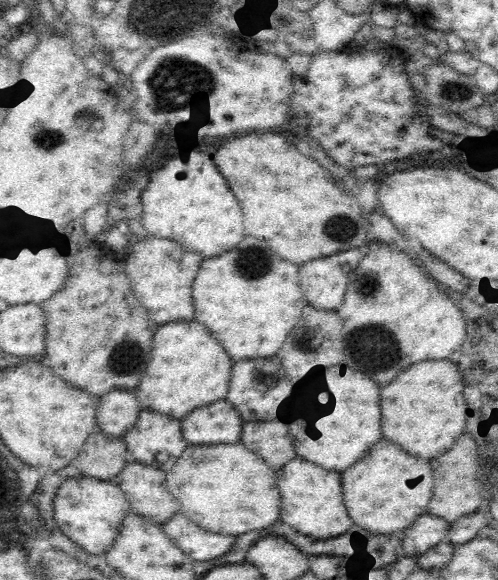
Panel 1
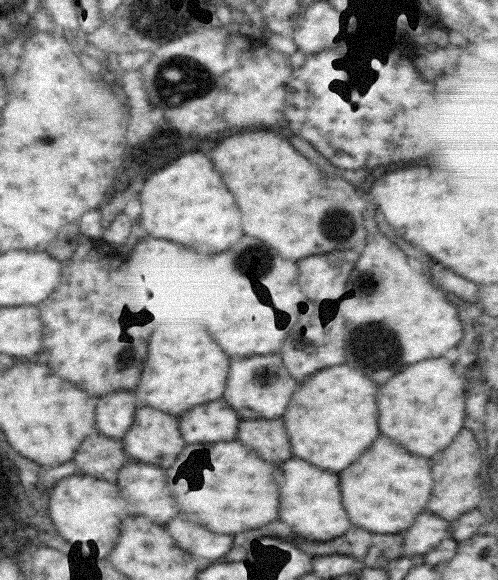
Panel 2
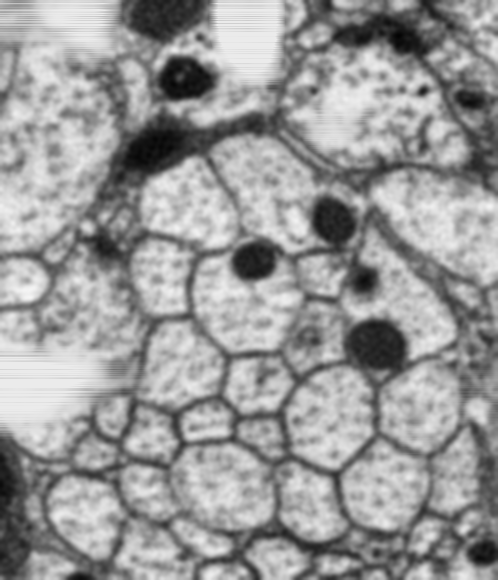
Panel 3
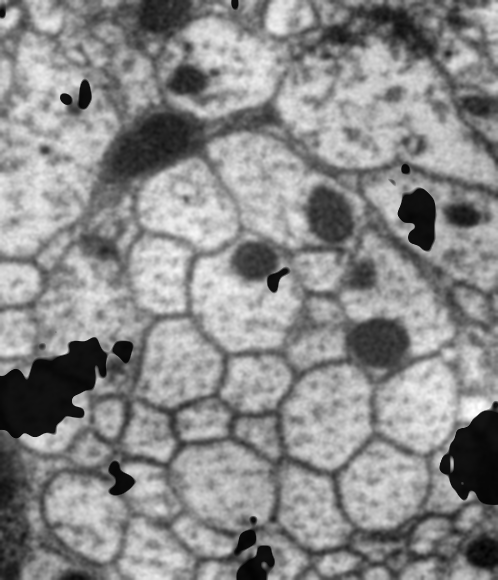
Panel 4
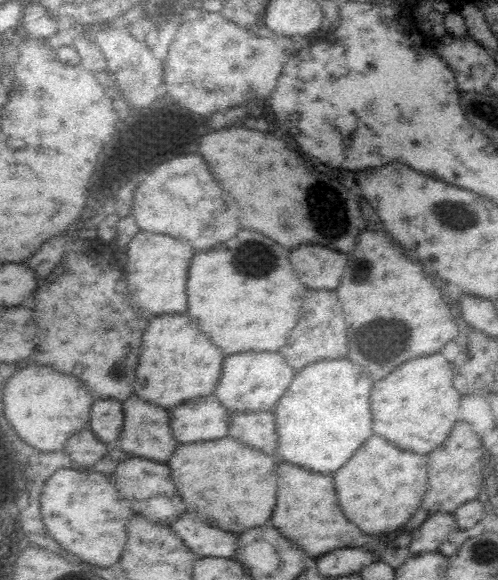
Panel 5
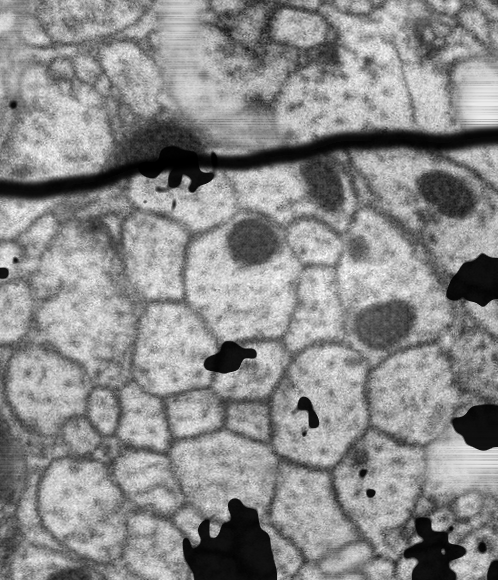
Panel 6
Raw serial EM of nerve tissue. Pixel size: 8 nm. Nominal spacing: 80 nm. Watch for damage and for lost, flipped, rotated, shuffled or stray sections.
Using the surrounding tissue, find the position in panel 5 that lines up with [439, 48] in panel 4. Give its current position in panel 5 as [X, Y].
[439, 48]

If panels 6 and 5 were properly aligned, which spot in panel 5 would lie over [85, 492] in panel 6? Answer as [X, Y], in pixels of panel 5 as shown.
[86, 499]

